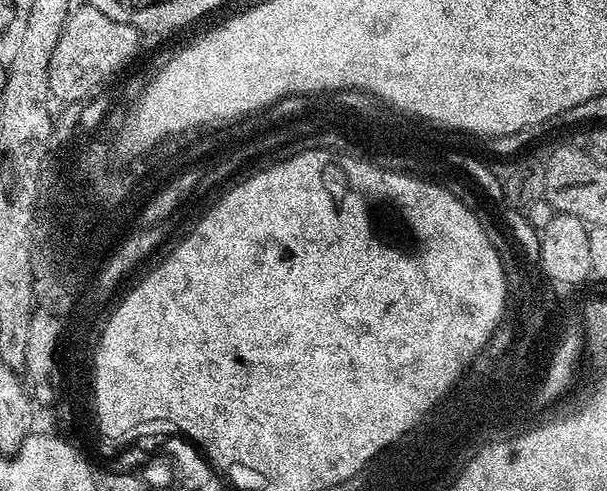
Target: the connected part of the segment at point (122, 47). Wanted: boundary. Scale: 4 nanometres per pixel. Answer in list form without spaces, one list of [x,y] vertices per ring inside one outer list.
[[[87,2],[81,8],[73,7],[68,13],[61,36],[54,48],[49,64],[49,93],[66,103],[95,97],[101,91],[99,83],[123,64],[135,48],[135,33],[131,28],[120,27],[117,22],[106,18],[102,10],[94,10]]]

